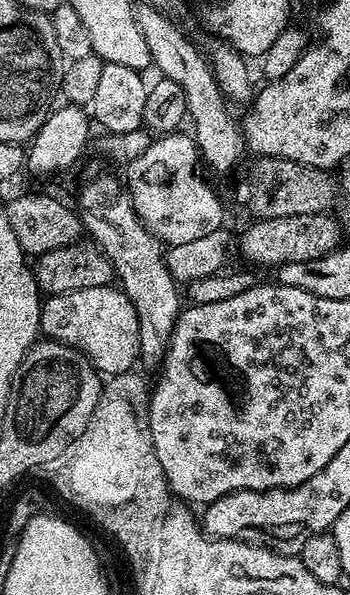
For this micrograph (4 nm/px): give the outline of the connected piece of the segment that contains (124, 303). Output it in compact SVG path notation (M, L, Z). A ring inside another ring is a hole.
M103 284L102 286L90 286L82 290L48 296L40 306L40 331L49 340L57 340L72 348L77 348L87 356L96 371L105 377L130 372L137 367L140 355L138 314L134 310L131 298L119 287Z

